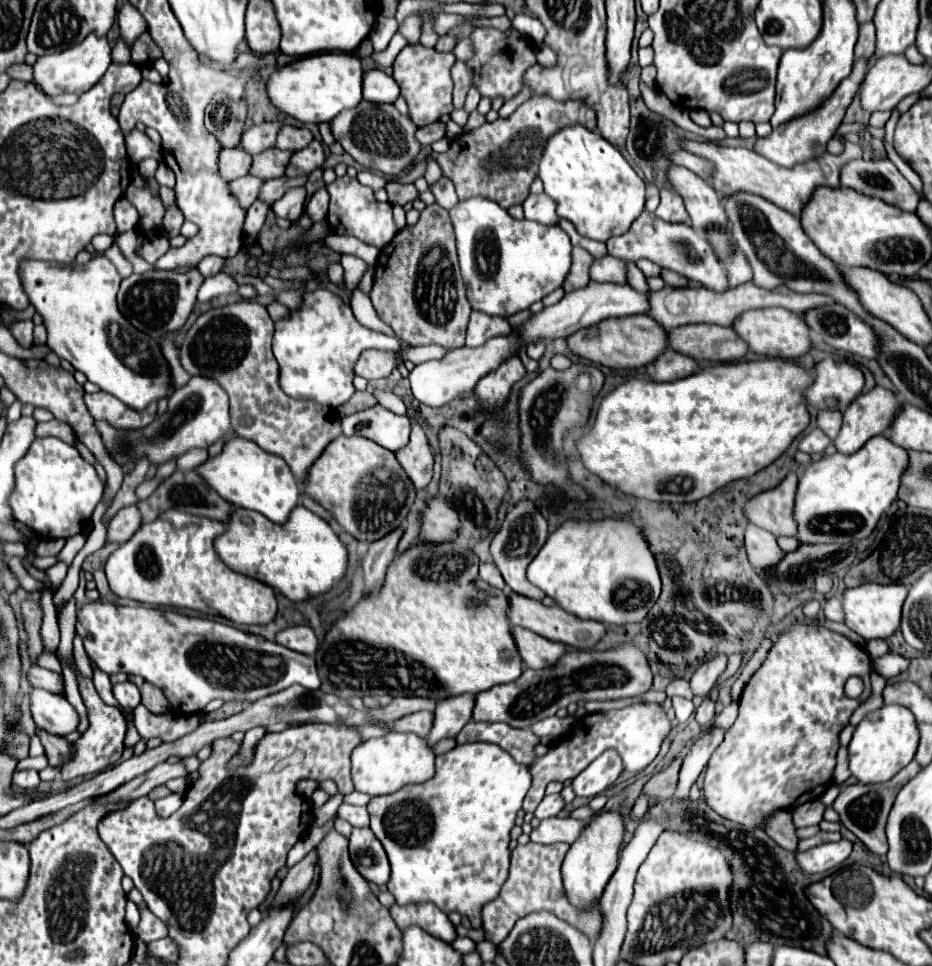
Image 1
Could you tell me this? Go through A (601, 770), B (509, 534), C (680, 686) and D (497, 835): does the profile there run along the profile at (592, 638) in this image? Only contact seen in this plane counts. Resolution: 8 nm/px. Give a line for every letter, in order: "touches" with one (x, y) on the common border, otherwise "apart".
A: apart
B: touches (524, 596)
C: apart
D: apart

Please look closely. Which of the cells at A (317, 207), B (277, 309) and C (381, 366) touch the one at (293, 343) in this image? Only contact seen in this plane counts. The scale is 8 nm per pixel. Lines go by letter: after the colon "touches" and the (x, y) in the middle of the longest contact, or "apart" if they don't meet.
A: apart
B: touches (285, 318)
C: touches (366, 349)

